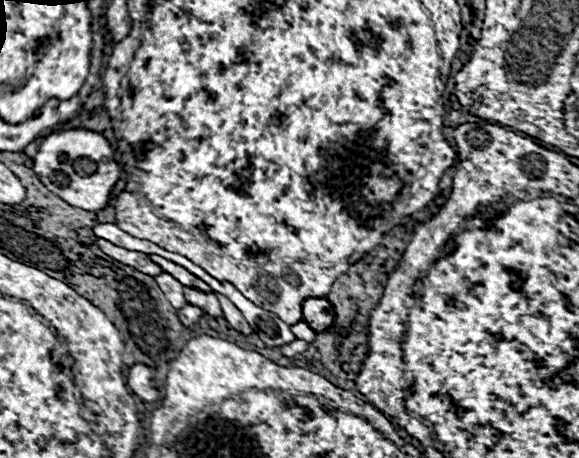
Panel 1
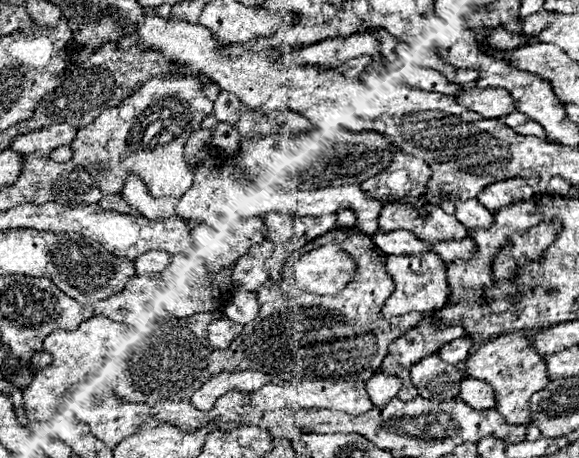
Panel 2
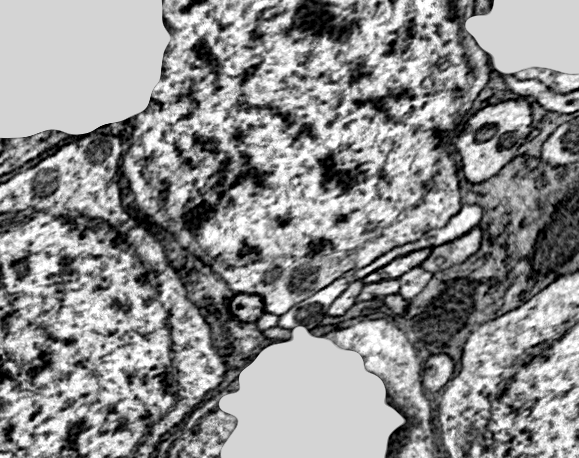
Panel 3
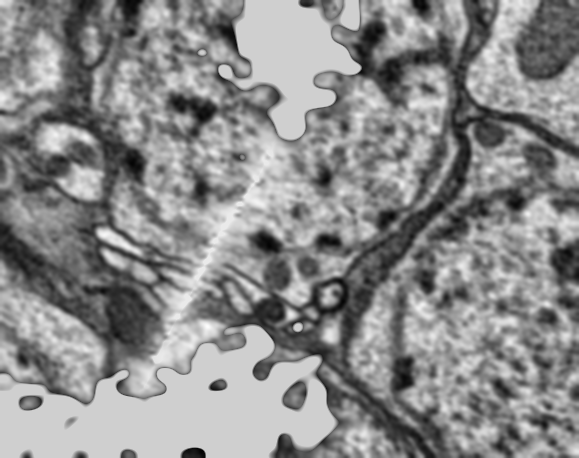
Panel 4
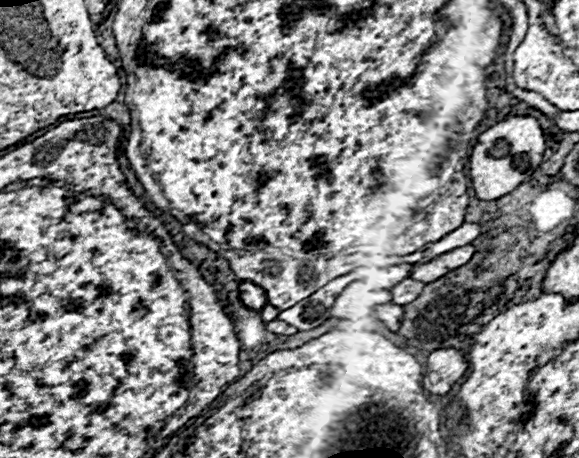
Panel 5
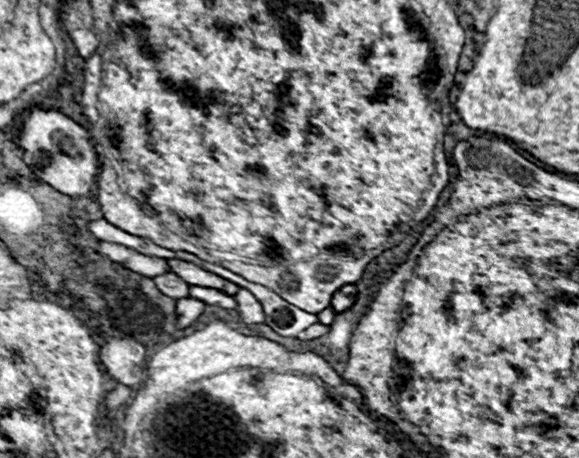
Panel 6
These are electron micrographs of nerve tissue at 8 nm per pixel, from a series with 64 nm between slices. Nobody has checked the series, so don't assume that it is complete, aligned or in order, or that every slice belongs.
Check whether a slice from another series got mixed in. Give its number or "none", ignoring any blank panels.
2

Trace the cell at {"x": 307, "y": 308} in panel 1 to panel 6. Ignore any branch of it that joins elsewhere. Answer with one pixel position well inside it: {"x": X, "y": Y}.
{"x": 346, "y": 299}

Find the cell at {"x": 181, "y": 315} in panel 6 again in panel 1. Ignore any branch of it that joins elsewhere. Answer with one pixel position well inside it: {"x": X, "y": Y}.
{"x": 191, "y": 314}

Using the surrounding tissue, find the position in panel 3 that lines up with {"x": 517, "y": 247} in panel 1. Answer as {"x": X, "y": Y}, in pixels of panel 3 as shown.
{"x": 62, "y": 255}

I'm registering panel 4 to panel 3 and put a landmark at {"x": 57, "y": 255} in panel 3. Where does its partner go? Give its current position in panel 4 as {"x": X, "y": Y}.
{"x": 524, "y": 243}

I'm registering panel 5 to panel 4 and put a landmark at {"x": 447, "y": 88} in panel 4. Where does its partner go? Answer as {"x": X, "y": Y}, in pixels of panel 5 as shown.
{"x": 136, "y": 88}

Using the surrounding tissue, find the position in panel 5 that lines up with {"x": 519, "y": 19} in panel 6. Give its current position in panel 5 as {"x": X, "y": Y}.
{"x": 57, "y": 17}

